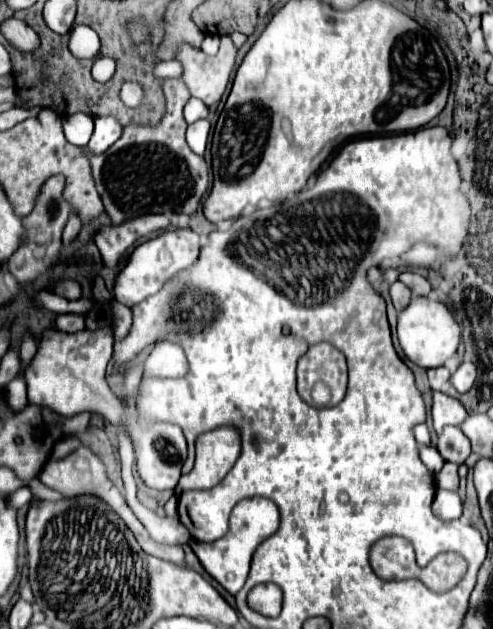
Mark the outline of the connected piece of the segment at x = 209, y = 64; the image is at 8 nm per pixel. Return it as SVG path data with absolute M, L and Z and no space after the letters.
M229 35L220 37L220 50L216 57L206 57L200 49L180 45L176 61L184 67L182 81L186 83L190 95L202 99L206 105L220 101L228 85L236 53L238 49L232 45Z

